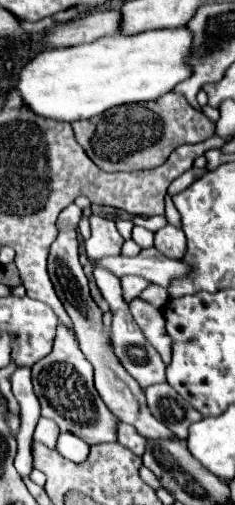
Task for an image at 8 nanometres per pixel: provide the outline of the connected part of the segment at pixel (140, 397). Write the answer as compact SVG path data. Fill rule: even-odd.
M68 205L56 221L58 227L58 237L52 243L50 249L50 257L48 257L48 273L50 279L54 283L54 289L58 293L58 297L62 299L62 305L66 309L66 313L72 319L72 327L78 339L78 345L82 349L82 353L86 355L86 359L92 363L94 367L94 381L96 381L96 389L102 397L102 401L106 403L106 407L110 407L110 411L114 411L114 415L118 415L118 419L122 423L132 425L142 437L146 439L176 439L180 441L174 433L170 433L170 429L166 429L164 423L160 423L146 405L146 397L144 391L138 387L136 379L130 377L126 373L126 369L122 367L122 363L118 361L118 357L112 351L112 343L110 343L110 333L102 331L104 323L102 323L102 311L100 307L94 303L90 289L88 289L88 279L82 271L82 265L78 261L78 239L76 239L76 229L82 217L82 209L76 205Z

